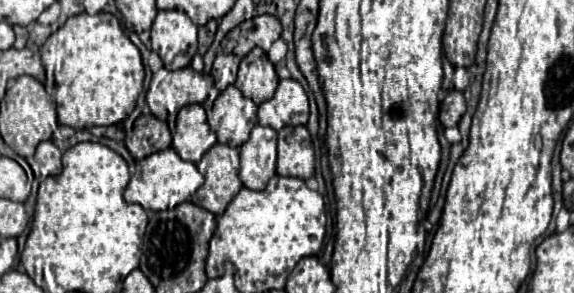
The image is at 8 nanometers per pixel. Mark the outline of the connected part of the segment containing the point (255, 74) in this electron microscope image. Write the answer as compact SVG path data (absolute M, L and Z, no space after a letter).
M254 48L242 58L234 86L254 104L262 104L274 96L278 74L262 48Z

